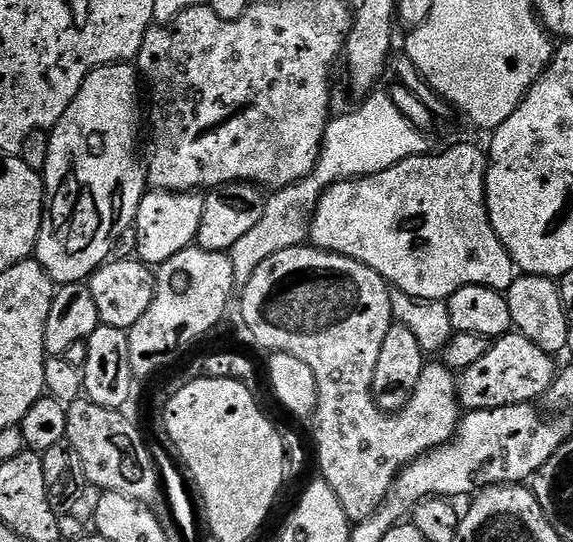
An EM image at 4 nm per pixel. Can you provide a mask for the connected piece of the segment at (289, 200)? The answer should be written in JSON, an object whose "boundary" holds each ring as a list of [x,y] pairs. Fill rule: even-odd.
{"boundary":[[[375,91],[363,101],[366,102],[359,109],[354,109],[343,117],[335,116],[327,124],[326,133],[322,136],[322,150],[314,170],[304,179],[271,192],[266,197],[264,215],[260,215],[260,223],[256,223],[252,231],[247,231],[230,248],[235,286],[244,287],[248,279],[252,279],[256,267],[260,267],[264,259],[287,248],[288,243],[302,243],[309,238],[316,207],[330,186],[341,181],[356,181],[359,177],[371,177],[380,171],[388,171],[388,167],[399,165],[409,157],[423,156],[429,150],[427,134],[416,128],[396,109],[389,92]]]}

